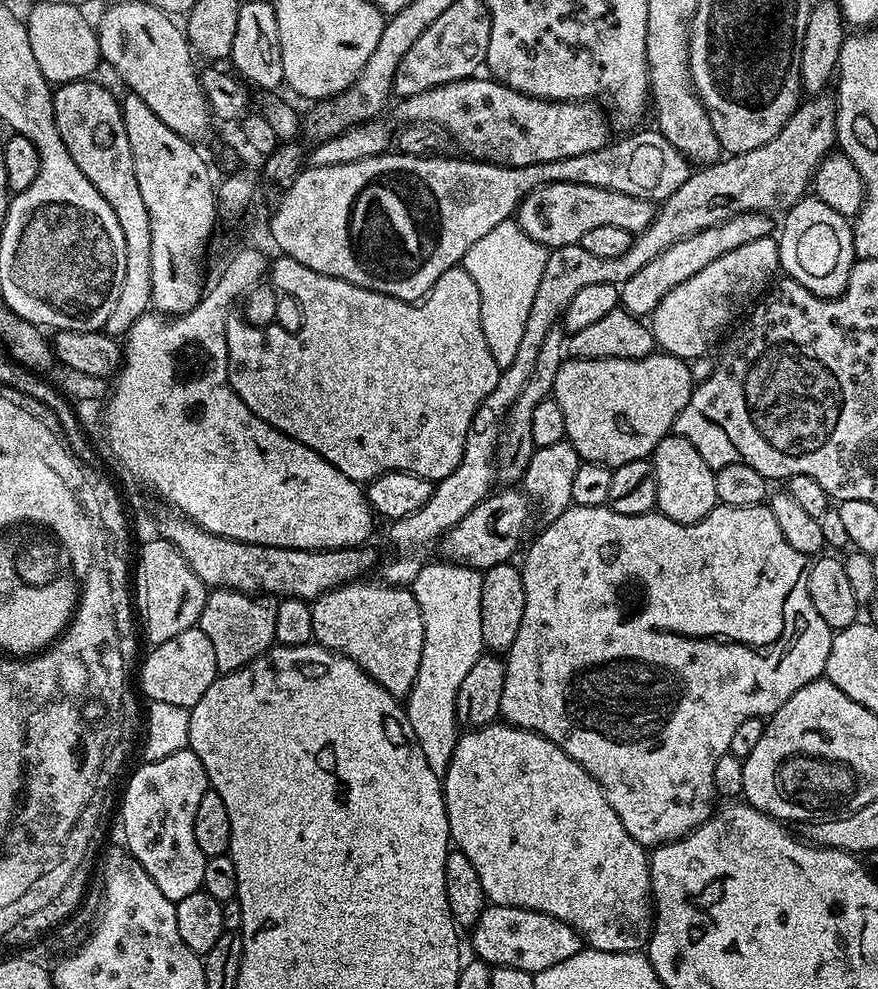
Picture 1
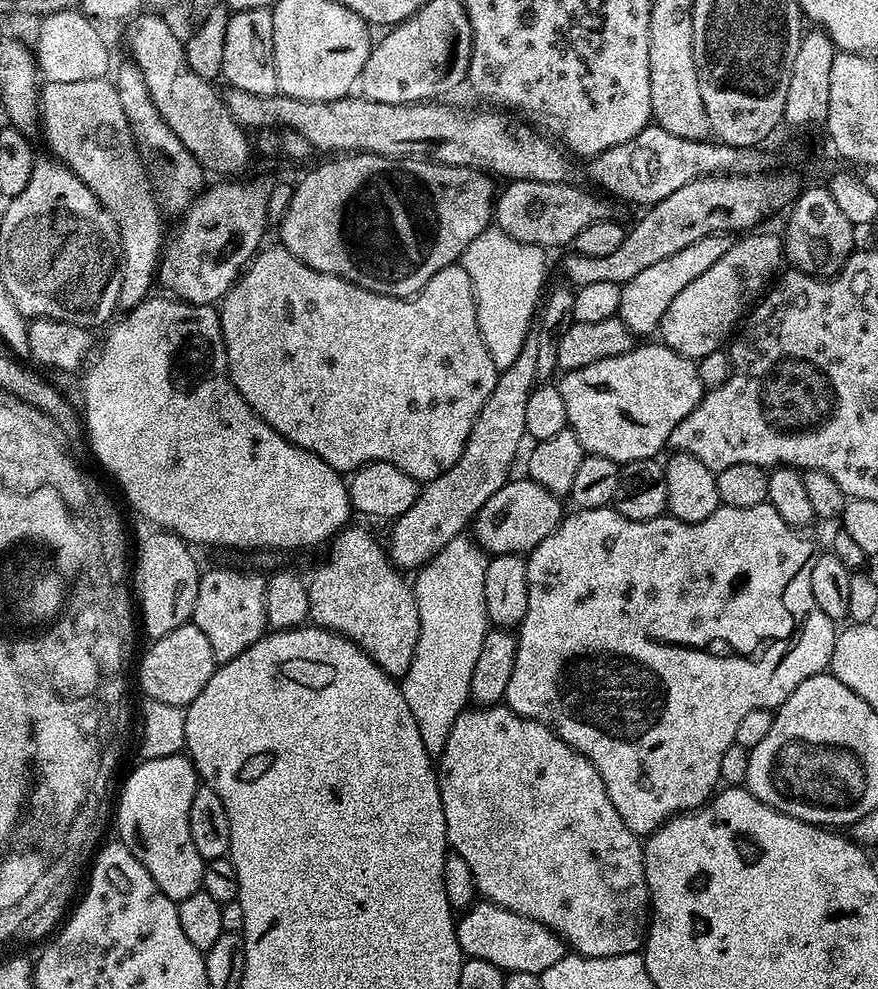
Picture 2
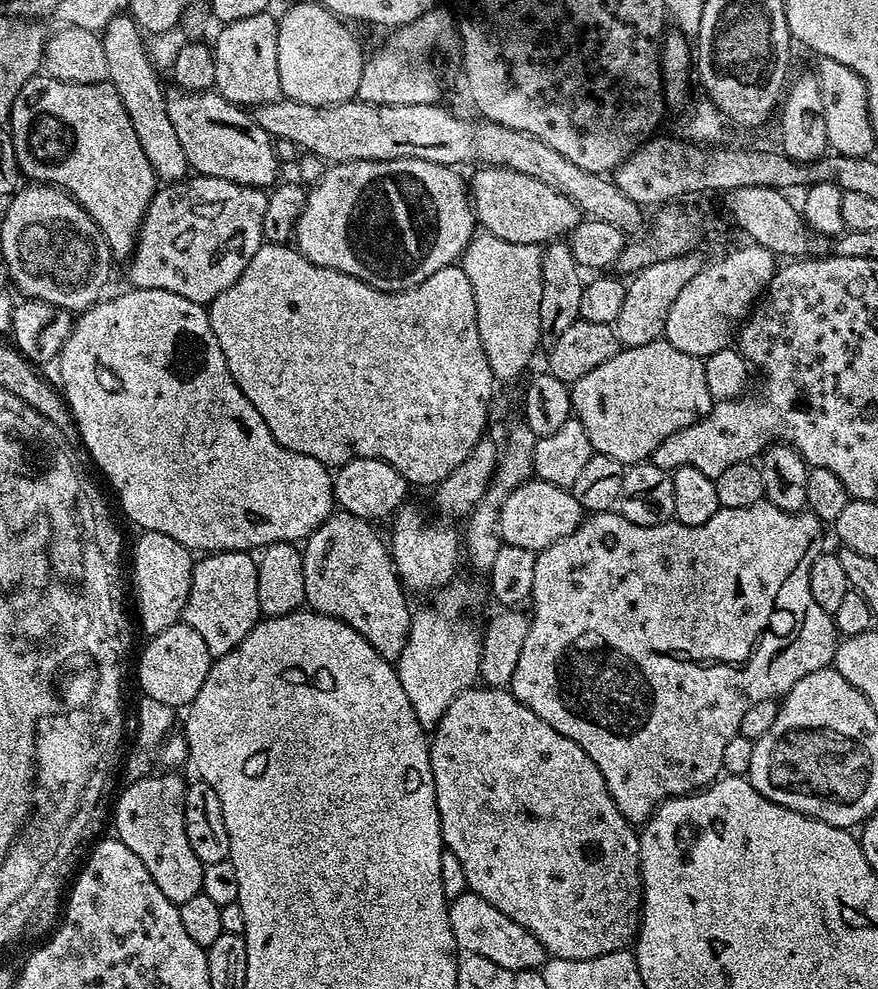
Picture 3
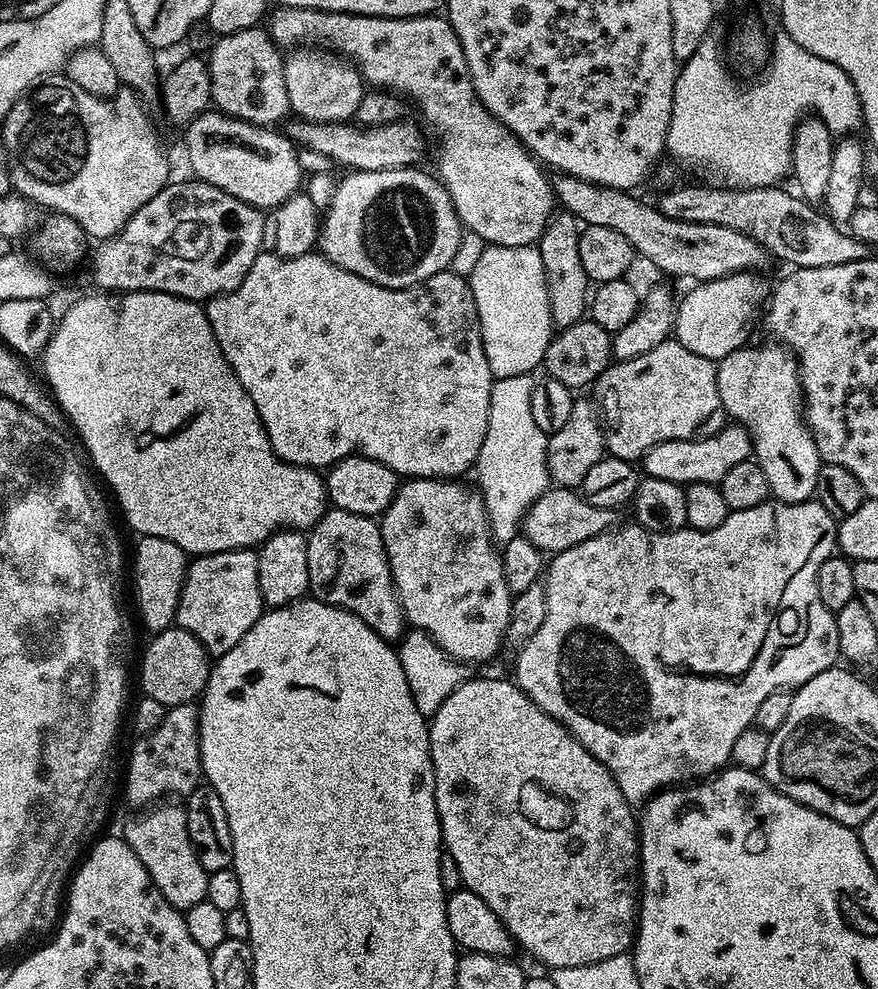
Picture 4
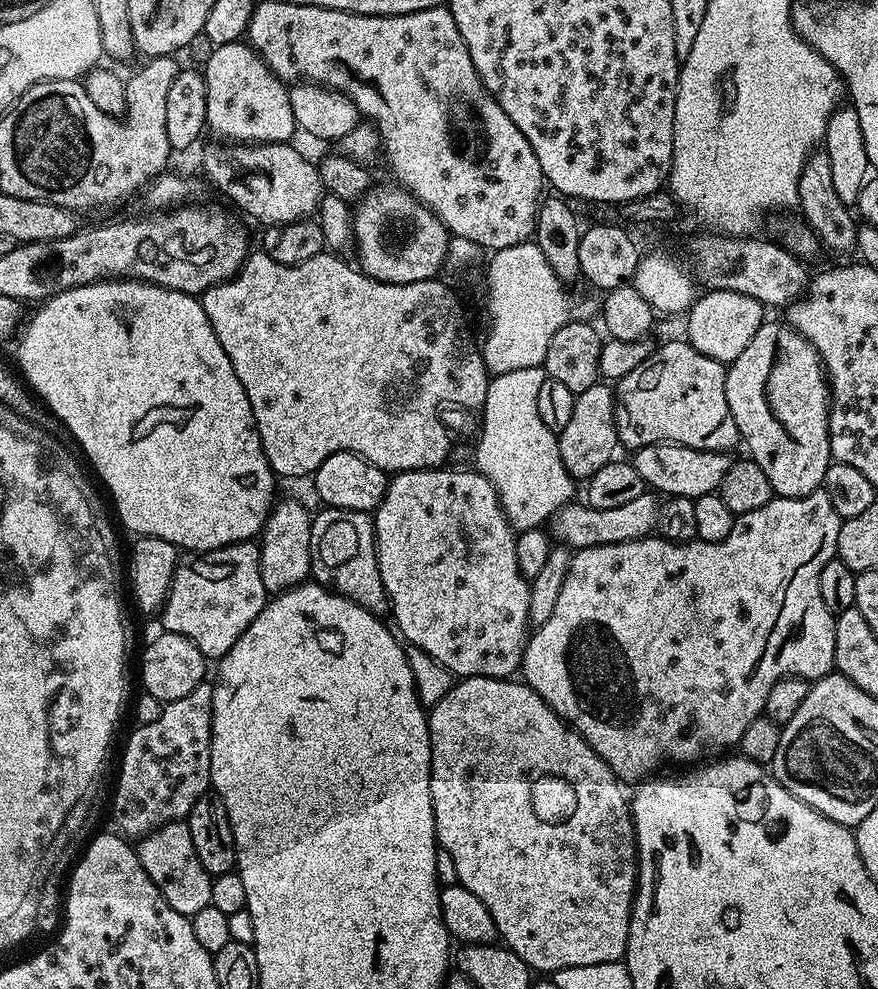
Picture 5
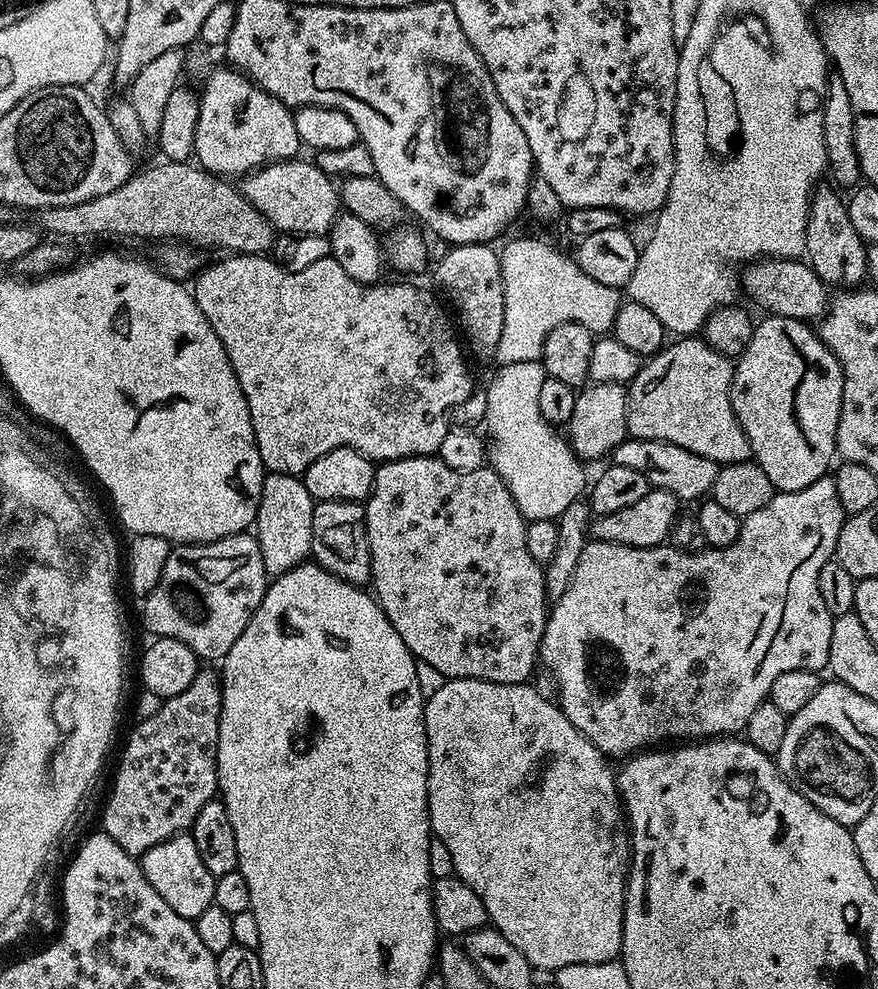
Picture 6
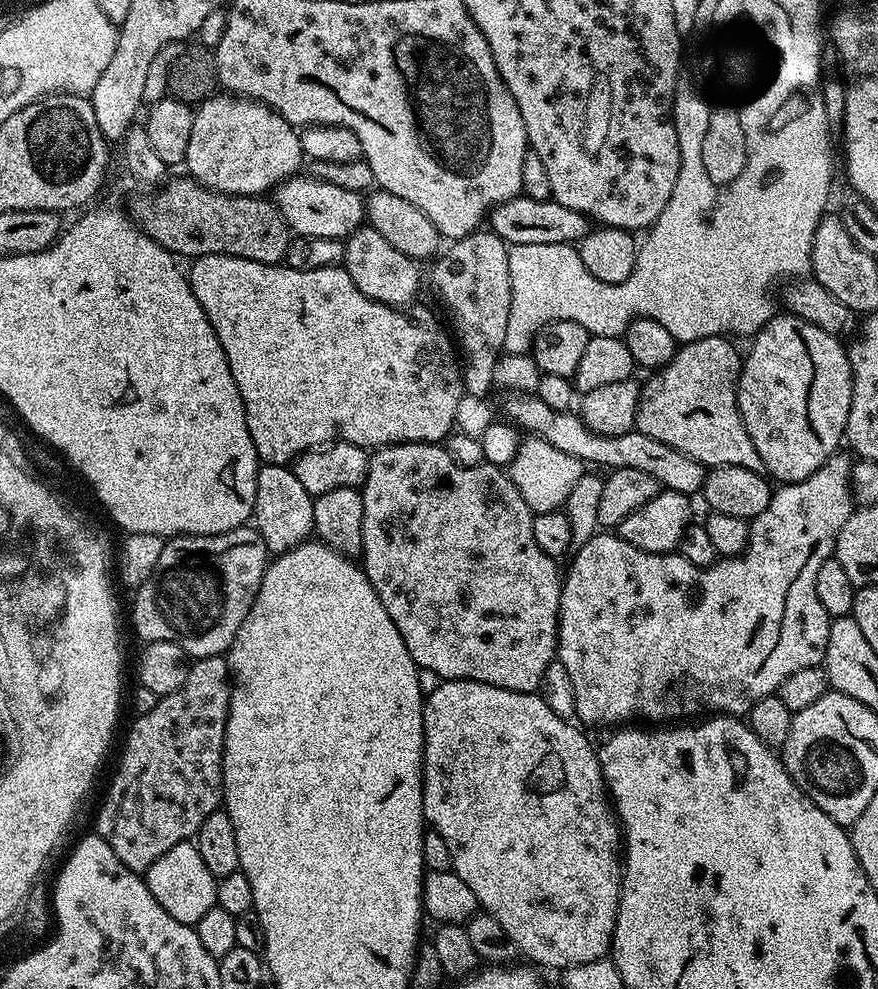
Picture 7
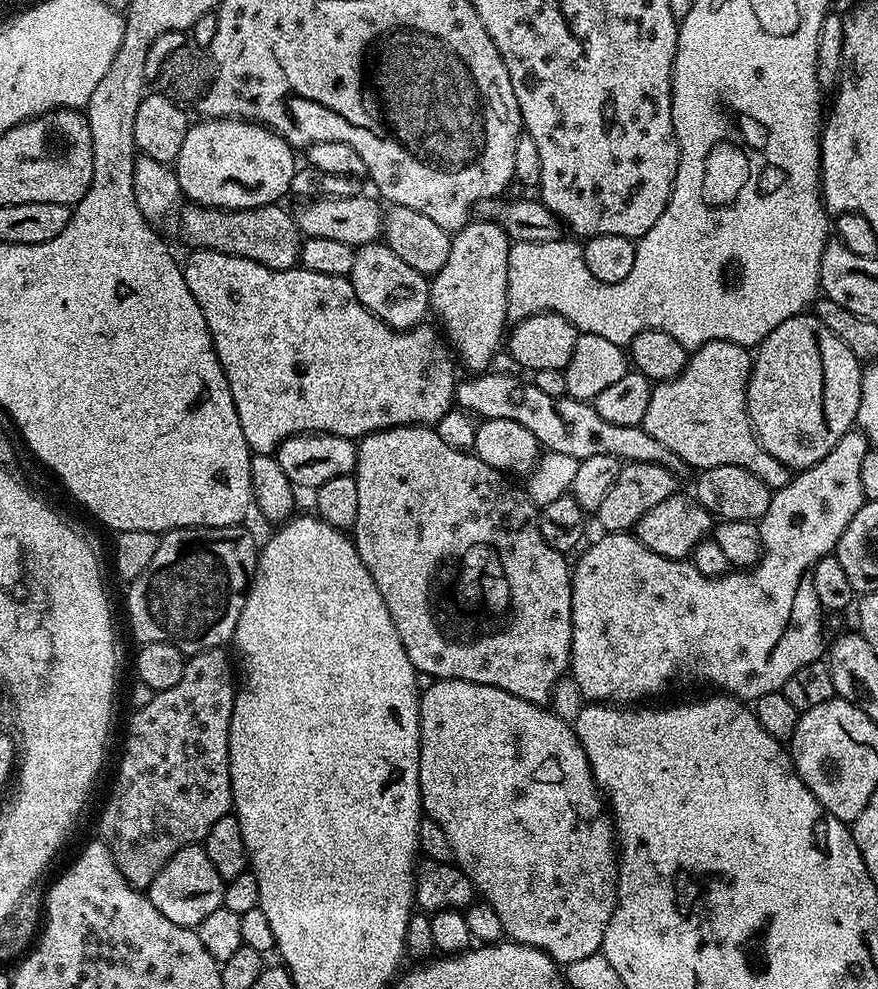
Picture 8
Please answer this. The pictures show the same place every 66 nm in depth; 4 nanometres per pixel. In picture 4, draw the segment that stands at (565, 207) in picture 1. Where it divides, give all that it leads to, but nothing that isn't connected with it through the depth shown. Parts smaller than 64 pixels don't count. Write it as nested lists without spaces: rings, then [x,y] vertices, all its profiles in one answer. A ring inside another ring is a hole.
[[[277,7],[275,11],[271,13],[272,21],[270,16],[266,28],[271,32],[277,48],[295,49],[297,46],[311,45],[308,44],[311,40],[320,39],[324,43],[321,45],[345,57],[352,56],[348,58],[365,85],[376,90],[393,88],[396,92],[405,92],[416,99],[416,104],[424,115],[423,123],[428,123],[436,135],[435,175],[450,194],[454,210],[467,231],[469,228],[478,239],[484,240],[480,242],[488,246],[497,244],[526,248],[539,241],[542,230],[548,225],[554,211],[554,189],[549,177],[544,177],[545,169],[536,157],[513,136],[508,127],[498,122],[494,114],[490,114],[490,110],[486,110],[486,106],[482,106],[474,90],[470,70],[466,66],[466,54],[449,20],[440,14],[395,20],[385,16],[355,16],[349,12],[316,12],[313,8]]]

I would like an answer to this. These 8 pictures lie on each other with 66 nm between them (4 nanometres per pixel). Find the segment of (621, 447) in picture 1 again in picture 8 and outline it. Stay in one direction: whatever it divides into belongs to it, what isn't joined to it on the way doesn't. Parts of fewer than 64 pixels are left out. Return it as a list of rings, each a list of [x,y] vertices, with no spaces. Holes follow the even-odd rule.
[[[706,342],[689,355],[686,366],[672,380],[661,380],[650,394],[642,427],[658,438],[666,450],[678,454],[689,469],[710,466],[742,466],[754,478],[762,478],[773,490],[786,486],[790,470],[778,462],[756,439],[748,417],[748,379],[753,353],[734,342]]]

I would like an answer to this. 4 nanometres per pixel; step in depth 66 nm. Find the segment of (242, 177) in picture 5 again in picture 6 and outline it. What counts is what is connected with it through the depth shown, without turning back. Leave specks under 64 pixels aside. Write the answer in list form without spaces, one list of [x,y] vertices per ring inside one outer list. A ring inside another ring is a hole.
[[[301,158],[277,160],[255,172],[247,173],[238,187],[247,200],[280,234],[319,236],[327,233],[342,212],[342,203],[333,177],[327,176],[314,162],[308,164]]]

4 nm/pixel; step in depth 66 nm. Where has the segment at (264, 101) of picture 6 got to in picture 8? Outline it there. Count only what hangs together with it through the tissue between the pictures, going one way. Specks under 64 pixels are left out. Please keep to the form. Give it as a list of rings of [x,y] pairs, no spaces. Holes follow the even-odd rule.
[[[204,118],[199,122],[189,127],[174,161],[178,186],[189,201],[204,208],[257,208],[289,195],[298,167],[291,144],[271,128],[251,120]]]

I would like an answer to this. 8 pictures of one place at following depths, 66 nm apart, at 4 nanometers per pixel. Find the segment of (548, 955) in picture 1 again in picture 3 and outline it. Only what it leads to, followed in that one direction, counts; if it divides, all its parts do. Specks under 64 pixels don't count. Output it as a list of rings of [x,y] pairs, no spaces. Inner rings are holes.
[[[470,891],[462,893],[457,900],[449,903],[448,917],[450,930],[454,930],[456,946],[461,953],[490,958],[490,962],[506,966],[506,970],[515,973],[543,969],[546,953],[542,942],[538,942],[538,938],[534,938],[530,930],[518,926],[514,918],[506,918],[506,914],[494,910],[494,906],[486,902],[486,898]]]

